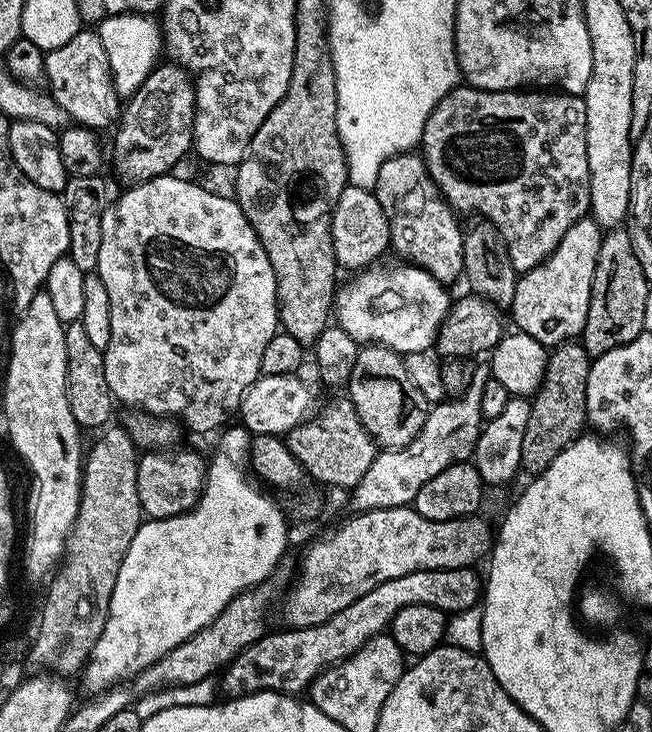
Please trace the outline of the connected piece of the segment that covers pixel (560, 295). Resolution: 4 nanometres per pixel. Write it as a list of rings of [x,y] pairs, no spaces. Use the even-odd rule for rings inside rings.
[[[585,218],[574,222],[566,234],[562,234],[562,240],[545,260],[538,266],[534,266],[530,271],[523,273],[517,279],[514,290],[514,302],[510,309],[510,315],[517,329],[530,338],[538,338],[546,346],[566,344],[575,341],[583,333],[586,326],[586,318],[590,310],[590,294],[592,293],[592,283],[594,282],[594,270],[598,262],[598,250],[602,239],[602,229],[595,220]]]

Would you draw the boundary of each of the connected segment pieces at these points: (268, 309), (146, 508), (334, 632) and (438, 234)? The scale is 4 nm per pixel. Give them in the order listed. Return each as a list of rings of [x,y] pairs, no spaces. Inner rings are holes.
[[[176,174],[155,176],[125,188],[128,189],[117,200],[115,197],[102,214],[102,247],[98,249],[95,271],[95,275],[100,276],[106,286],[106,294],[110,294],[110,342],[102,350],[106,366],[106,386],[110,386],[113,401],[117,405],[125,404],[126,407],[132,408],[128,410],[157,418],[184,420],[183,427],[188,427],[192,432],[215,433],[231,421],[228,420],[231,416],[233,419],[237,415],[241,398],[262,375],[260,367],[262,354],[266,351],[266,342],[270,342],[270,338],[274,338],[278,331],[280,311],[276,305],[274,266],[270,266],[270,258],[260,245],[256,231],[231,195],[219,196],[200,184],[179,180]]]
[[[157,448],[148,450],[138,459],[138,502],[147,519],[174,518],[196,507],[208,479],[206,456],[192,448]]]
[[[459,568],[458,570],[418,570],[414,574],[402,574],[402,578],[390,578],[390,582],[382,582],[382,586],[374,586],[370,594],[362,594],[346,610],[338,610],[326,622],[315,624],[309,628],[288,628],[284,632],[272,632],[255,640],[238,658],[234,658],[227,668],[223,669],[224,688],[228,691],[229,697],[233,696],[251,696],[253,692],[285,692],[287,694],[300,694],[311,689],[312,681],[331,668],[334,664],[340,664],[343,660],[350,659],[367,640],[373,640],[374,637],[381,635],[389,627],[398,614],[406,606],[434,606],[442,610],[445,614],[455,614],[464,612],[467,608],[477,607],[482,600],[482,580],[475,576],[472,568]]]
[[[415,151],[382,162],[374,189],[388,219],[391,251],[409,256],[413,265],[424,268],[439,284],[452,286],[464,270],[464,234],[457,213],[450,207],[438,186],[430,178],[423,155]]]

